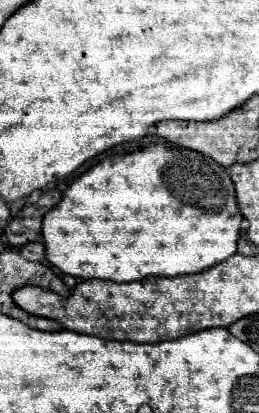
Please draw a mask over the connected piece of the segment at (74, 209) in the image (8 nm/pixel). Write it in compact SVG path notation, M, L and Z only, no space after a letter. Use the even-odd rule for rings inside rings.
M149 144L131 154L113 154L75 178L63 200L43 218L47 260L75 278L135 282L147 276L183 276L207 270L237 252L241 228L233 182L213 158L167 144Z

